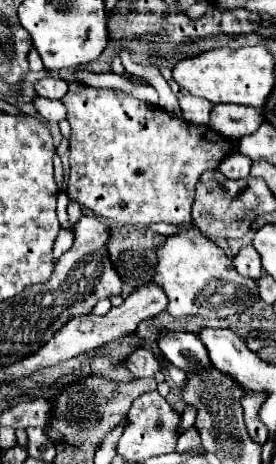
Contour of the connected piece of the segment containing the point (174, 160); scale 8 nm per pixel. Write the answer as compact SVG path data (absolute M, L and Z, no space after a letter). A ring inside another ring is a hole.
M70 82L68 92L64 94L62 102L68 110L66 120L72 126L72 134L70 134L70 178L68 178L68 188L66 188L70 200L84 204L96 216L110 218L110 220L114 220L118 224L126 224L126 226L148 226L152 222L168 222L168 224L174 224L174 226L192 226L190 208L192 208L192 200L194 200L194 186L196 186L198 178L202 176L202 172L218 168L220 162L224 160L224 136L216 134L210 126L196 126L196 124L190 124L186 120L174 118L168 112L164 112L160 106L140 102L132 94L126 94L122 90L114 90L114 88L94 88L94 86Z

